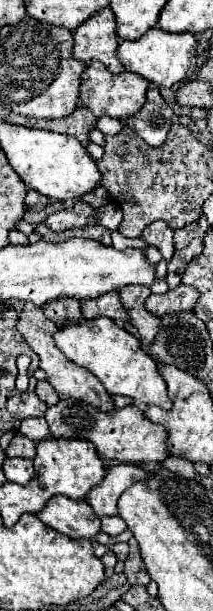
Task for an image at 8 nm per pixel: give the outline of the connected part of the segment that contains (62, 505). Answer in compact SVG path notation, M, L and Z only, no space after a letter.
M53 496L37 518L59 534L71 538L93 540L101 532L101 520L85 500L71 500L67 496Z

